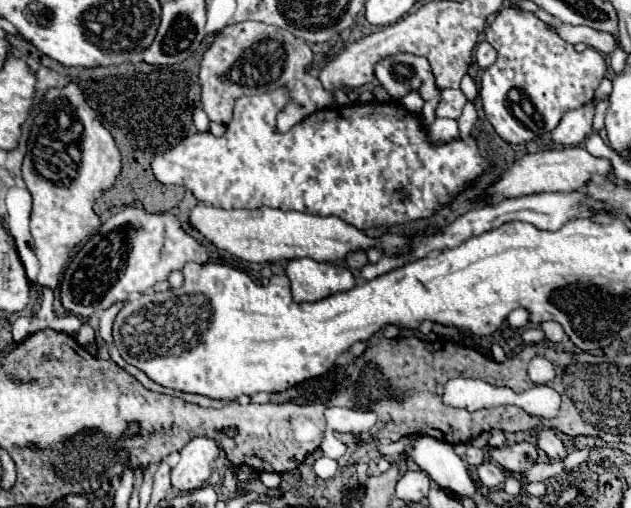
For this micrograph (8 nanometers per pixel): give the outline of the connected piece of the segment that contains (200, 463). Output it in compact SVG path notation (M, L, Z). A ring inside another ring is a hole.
M194 438L180 450L180 462L172 470L172 486L180 492L200 488L210 472L212 462L218 456L218 446L208 438Z

